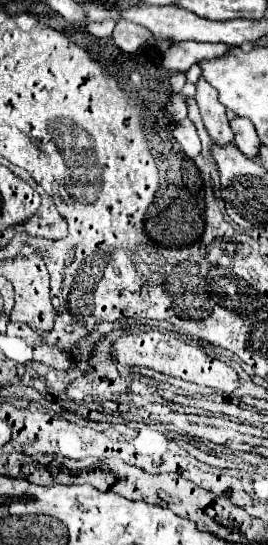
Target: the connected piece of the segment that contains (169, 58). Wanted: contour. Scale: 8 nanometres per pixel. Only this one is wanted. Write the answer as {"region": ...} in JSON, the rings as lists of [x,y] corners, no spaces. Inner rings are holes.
{"region":[[[182,41],[182,43],[176,43],[172,47],[168,47],[164,51],[164,57],[162,57],[162,65],[168,69],[168,71],[182,71],[186,73],[196,61],[204,59],[204,57],[216,57],[216,55],[222,55],[224,51],[228,51],[230,47],[228,45],[222,45],[222,43],[196,43],[196,41]]]}

